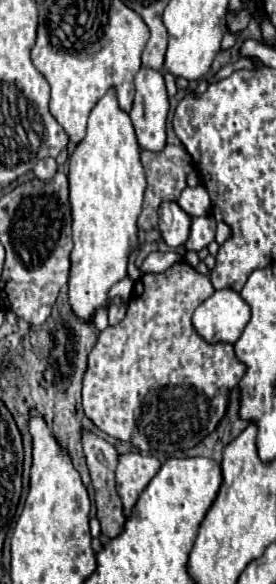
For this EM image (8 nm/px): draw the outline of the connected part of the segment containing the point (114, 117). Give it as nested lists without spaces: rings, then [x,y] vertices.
[[[109,90],[91,110],[87,122],[87,136],[77,144],[69,158],[69,202],[73,218],[73,250],[69,272],[69,306],[81,322],[93,322],[97,308],[107,306],[109,290],[115,282],[127,276],[129,254],[139,246],[137,218],[141,212],[145,192],[145,172],[139,160],[139,144],[129,114],[125,114],[115,98],[115,90]]]

